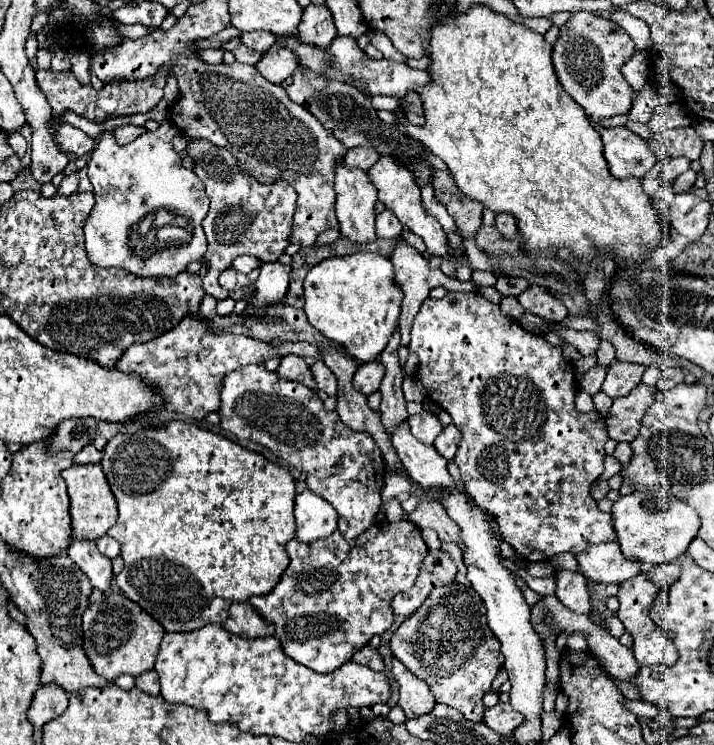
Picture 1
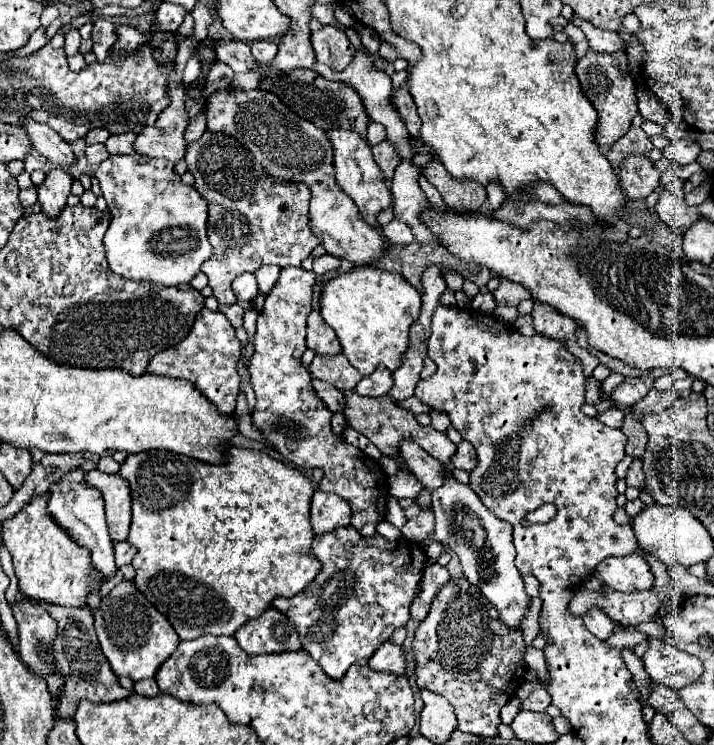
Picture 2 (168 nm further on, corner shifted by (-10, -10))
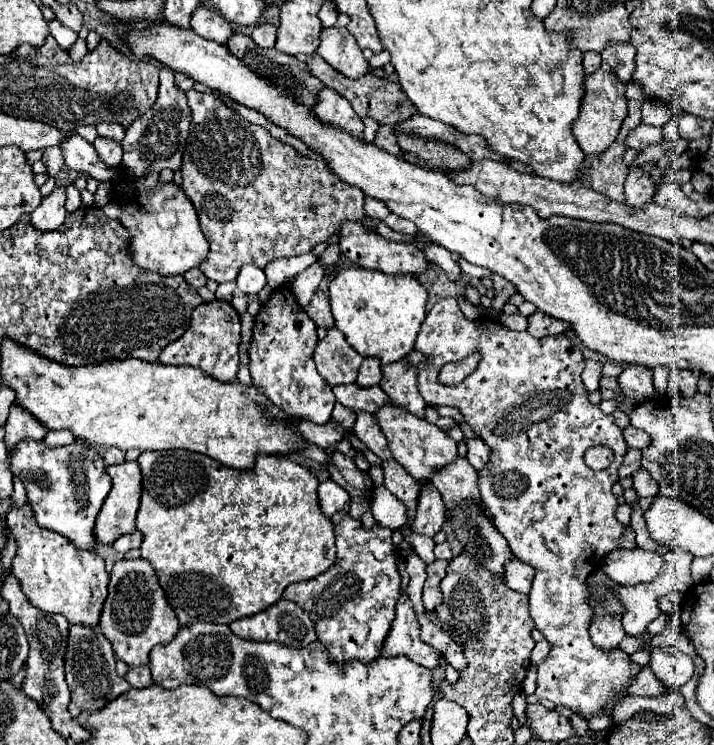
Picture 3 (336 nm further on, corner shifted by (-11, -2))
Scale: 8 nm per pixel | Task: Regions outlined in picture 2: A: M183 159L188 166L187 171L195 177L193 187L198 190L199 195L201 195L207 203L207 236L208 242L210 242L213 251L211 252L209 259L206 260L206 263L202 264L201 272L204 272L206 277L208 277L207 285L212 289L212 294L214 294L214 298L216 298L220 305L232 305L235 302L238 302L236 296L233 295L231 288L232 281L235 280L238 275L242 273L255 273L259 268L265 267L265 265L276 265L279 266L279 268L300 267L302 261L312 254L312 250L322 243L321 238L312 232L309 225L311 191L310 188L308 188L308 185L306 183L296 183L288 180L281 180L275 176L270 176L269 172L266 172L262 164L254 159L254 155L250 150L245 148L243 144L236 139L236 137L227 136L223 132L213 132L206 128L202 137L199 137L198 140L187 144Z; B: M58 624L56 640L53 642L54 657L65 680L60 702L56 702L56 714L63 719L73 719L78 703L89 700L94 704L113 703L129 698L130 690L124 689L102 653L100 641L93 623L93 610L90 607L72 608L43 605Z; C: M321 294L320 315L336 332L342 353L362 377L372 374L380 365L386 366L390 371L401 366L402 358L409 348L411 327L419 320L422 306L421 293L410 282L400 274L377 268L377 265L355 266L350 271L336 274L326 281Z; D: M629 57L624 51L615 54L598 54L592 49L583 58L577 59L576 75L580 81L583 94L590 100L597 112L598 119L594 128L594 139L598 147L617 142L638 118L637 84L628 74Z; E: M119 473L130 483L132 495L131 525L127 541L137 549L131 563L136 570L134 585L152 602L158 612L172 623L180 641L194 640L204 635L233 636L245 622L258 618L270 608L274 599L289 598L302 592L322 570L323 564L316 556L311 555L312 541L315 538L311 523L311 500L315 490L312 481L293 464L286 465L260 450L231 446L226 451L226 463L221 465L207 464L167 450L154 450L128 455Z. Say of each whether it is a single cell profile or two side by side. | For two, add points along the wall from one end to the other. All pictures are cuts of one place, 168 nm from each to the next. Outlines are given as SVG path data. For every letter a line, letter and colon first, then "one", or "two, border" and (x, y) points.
A: one
B: one
C: one
D: one
E: one

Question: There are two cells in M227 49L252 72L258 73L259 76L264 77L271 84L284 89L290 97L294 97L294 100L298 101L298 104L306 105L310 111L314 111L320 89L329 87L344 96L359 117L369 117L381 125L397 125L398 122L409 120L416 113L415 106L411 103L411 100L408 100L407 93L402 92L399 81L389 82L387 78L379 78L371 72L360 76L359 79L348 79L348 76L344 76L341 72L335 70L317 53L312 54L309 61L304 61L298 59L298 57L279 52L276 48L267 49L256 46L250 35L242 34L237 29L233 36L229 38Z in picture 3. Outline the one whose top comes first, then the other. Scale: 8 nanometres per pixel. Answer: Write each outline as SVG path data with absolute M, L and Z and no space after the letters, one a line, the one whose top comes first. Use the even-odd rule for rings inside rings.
M237 29L233 36L227 42L227 49L229 52L242 61L242 64L250 68L252 72L258 73L259 76L264 77L273 85L284 89L290 97L294 97L298 104L306 105L310 111L314 111L318 93L320 89L325 87L325 84L320 83L320 80L308 72L308 61L298 59L298 57L290 56L279 52L276 48L267 49L256 46L250 35L242 34Z
M317 53L312 54L312 58L308 61L308 72L311 72L316 79L320 80L320 83L325 84L325 87L333 88L341 96L344 96L348 103L351 103L355 113L361 118L369 117L381 125L391 124L391 126L394 126L398 122L409 120L416 113L415 106L411 103L411 100L408 100L407 93L402 92L399 81L389 82L387 78L379 78L371 72L360 76L359 79L348 79L348 76L344 76L341 72L335 70Z

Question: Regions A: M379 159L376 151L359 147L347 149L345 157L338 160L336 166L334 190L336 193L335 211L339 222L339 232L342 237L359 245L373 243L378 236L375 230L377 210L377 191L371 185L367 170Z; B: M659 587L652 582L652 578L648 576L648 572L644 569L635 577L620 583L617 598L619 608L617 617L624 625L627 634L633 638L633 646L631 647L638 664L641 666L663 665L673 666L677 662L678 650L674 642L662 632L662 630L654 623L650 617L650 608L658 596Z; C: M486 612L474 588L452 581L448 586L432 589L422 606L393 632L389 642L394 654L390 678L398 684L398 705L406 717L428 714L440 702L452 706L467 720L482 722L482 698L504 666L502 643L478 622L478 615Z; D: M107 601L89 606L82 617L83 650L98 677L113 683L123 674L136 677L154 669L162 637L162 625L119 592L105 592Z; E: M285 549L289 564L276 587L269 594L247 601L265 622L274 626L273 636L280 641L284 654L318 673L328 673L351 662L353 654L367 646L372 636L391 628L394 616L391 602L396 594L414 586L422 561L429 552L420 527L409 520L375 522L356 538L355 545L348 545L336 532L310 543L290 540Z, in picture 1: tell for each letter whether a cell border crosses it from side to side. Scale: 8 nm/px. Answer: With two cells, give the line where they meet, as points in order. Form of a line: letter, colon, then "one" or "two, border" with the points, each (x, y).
A: two, border (342, 158), (341, 162), (346, 167), (366, 171)
B: one
C: two, border (394, 657), (428, 686), (433, 698), (437, 702)
D: one
E: one

